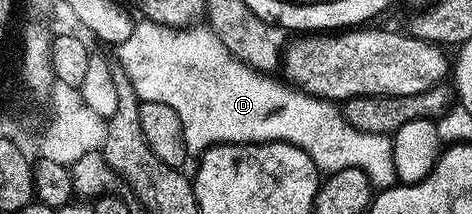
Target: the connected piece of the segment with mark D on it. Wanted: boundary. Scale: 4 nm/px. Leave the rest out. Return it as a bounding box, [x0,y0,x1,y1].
[116,19,398,189]

